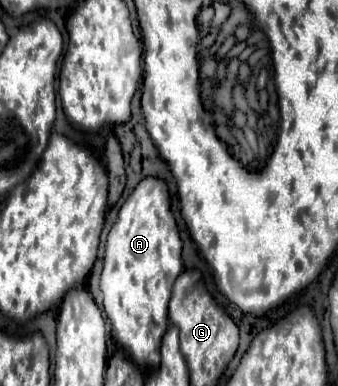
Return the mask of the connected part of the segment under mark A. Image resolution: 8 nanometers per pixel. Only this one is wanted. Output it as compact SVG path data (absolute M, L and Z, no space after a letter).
M147 176L143 178L125 204L117 214L117 222L113 224L103 258L103 272L101 272L101 292L105 312L113 326L113 338L123 348L135 364L141 364L143 370L153 370L159 366L159 344L167 330L167 302L171 296L171 286L179 272L183 270L181 262L181 238L177 230L177 222L171 212L171 196L169 188L161 178Z

